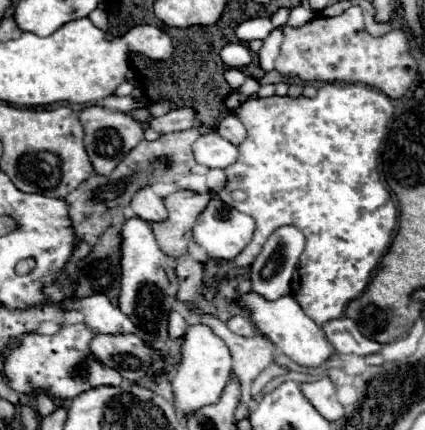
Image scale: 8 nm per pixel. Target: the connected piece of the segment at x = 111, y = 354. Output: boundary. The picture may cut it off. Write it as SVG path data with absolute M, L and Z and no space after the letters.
M95 332L89 348L101 364L119 370L119 374L131 382L137 382L151 372L153 352L137 334Z

